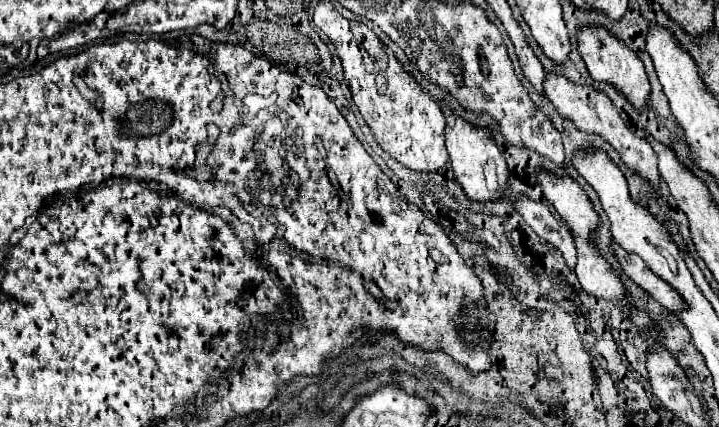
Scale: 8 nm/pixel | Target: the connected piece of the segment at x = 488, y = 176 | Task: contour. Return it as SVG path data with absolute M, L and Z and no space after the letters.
M456 118L454 124L446 128L446 148L450 154L450 164L454 170L454 176L458 184L462 186L464 194L474 202L490 202L502 196L502 192L508 188L508 168L506 160L500 154L498 146L492 140L492 134L488 130L476 128L462 118Z

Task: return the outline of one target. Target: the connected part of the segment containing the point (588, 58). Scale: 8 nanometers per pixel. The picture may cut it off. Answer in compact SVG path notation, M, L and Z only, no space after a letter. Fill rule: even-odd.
M582 28L578 32L578 50L586 62L586 68L590 76L596 82L612 84L636 112L642 112L648 108L650 102L650 82L644 72L642 60L618 38L614 38L606 28Z

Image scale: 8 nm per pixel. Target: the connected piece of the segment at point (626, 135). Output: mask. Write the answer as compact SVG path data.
M548 74L546 76L546 80L544 80L544 88L546 88L546 98L554 104L554 108L558 110L558 114L564 118L564 120L570 120L574 126L576 126L576 130L580 130L580 132L586 132L586 134L598 134L598 136L602 136L618 154L620 154L620 158L622 158L622 162L632 170L632 172L636 172L636 174L640 174L644 180L648 180L650 182L650 186L656 190L656 194L660 196L660 192L658 192L658 182L660 182L660 174L658 174L658 166L656 166L656 154L654 154L654 150L652 150L652 146L644 140L644 138L638 138L638 136L634 136L630 130L628 130L628 126L622 122L622 118L620 118L620 114L616 112L616 108L612 106L612 102L606 98L606 94L602 94L602 92L598 92L598 90L594 90L594 88L590 88L590 86L578 86L578 84L574 84L574 82L570 82L568 78L564 78L564 76L556 76L556 74Z

